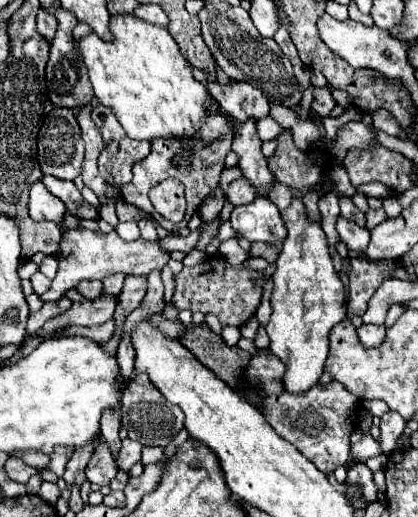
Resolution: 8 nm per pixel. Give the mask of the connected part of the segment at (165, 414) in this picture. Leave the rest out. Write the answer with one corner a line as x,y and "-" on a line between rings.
138,373
128,383
128,389
122,391
120,405
122,405
122,425
126,427
128,437
142,443
142,445
166,447
180,433
180,429
184,427
182,409
168,403
168,401
164,401
162,393
158,389
154,389
154,385
142,373

